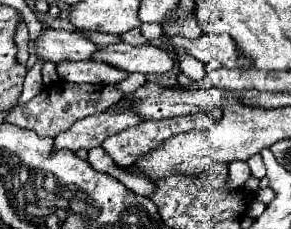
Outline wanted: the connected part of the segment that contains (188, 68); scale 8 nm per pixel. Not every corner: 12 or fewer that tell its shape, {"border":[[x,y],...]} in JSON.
{"border":[[177,53],[181,71],[193,81],[205,77],[205,65],[185,53]]}

